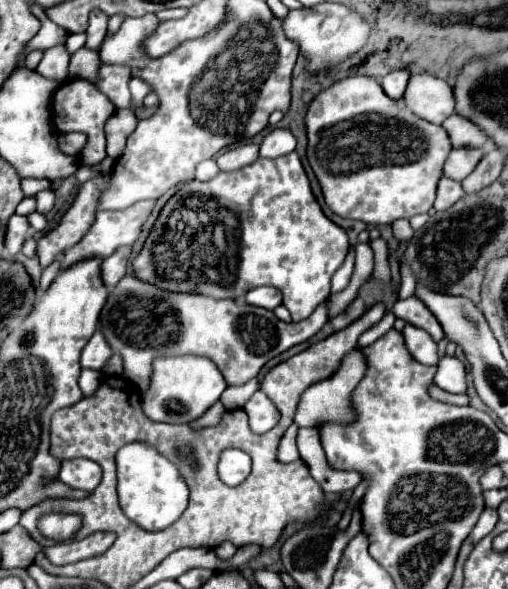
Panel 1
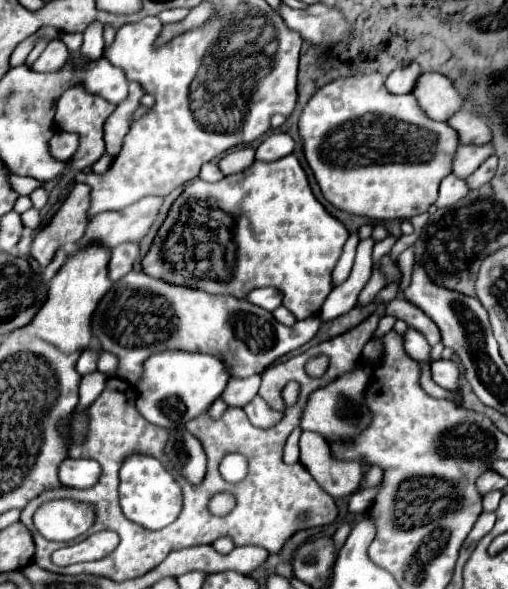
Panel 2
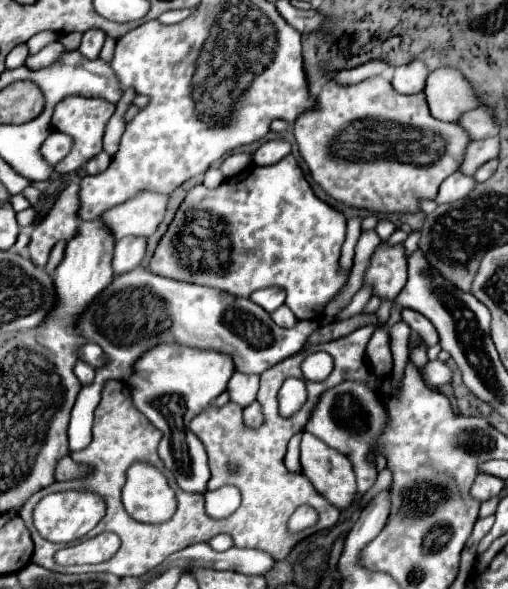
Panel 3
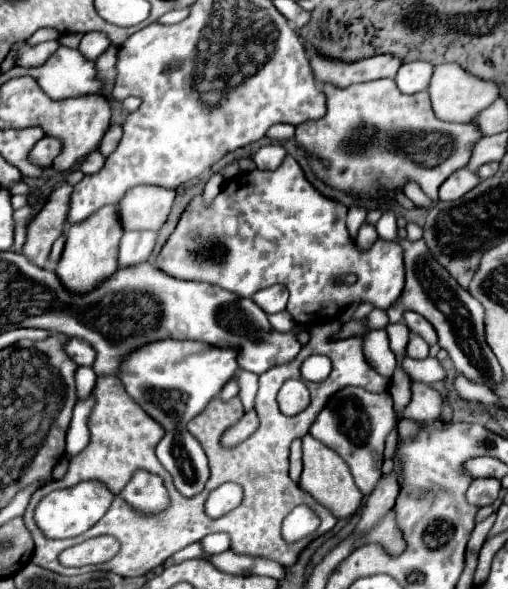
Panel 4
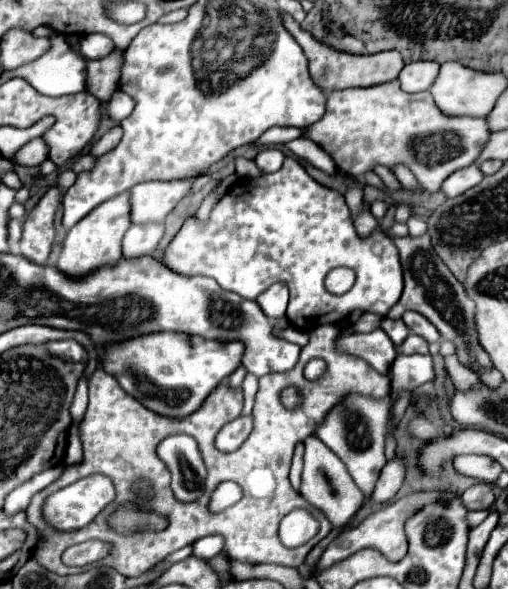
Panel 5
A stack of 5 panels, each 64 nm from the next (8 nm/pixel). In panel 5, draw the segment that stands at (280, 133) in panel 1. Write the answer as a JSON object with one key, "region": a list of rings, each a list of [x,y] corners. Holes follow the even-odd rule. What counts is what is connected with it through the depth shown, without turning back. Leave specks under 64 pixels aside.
{"region":[[[268,148],[268,150],[262,150],[262,152],[254,158],[254,162],[258,164],[258,168],[260,168],[262,172],[276,172],[276,170],[282,166],[284,158],[286,158],[286,156],[284,156],[280,150]]]}

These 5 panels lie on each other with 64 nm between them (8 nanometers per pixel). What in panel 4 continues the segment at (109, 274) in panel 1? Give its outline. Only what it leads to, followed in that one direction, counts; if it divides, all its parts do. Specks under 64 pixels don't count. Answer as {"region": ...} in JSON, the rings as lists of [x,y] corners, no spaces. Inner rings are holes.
{"region":[[[126,232],[118,246],[118,268],[136,266],[148,260],[156,242],[156,232]]]}

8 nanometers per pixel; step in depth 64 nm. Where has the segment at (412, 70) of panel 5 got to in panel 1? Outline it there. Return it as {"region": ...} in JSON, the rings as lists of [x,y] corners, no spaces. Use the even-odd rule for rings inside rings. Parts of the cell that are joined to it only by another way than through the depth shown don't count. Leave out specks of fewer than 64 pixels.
{"region":[[[396,70],[396,72],[390,72],[388,76],[384,76],[382,82],[380,82],[380,86],[382,86],[382,90],[384,90],[390,98],[398,100],[398,98],[402,98],[402,94],[404,94],[404,90],[406,90],[408,78],[410,78],[410,74],[408,74],[406,70]]]}

